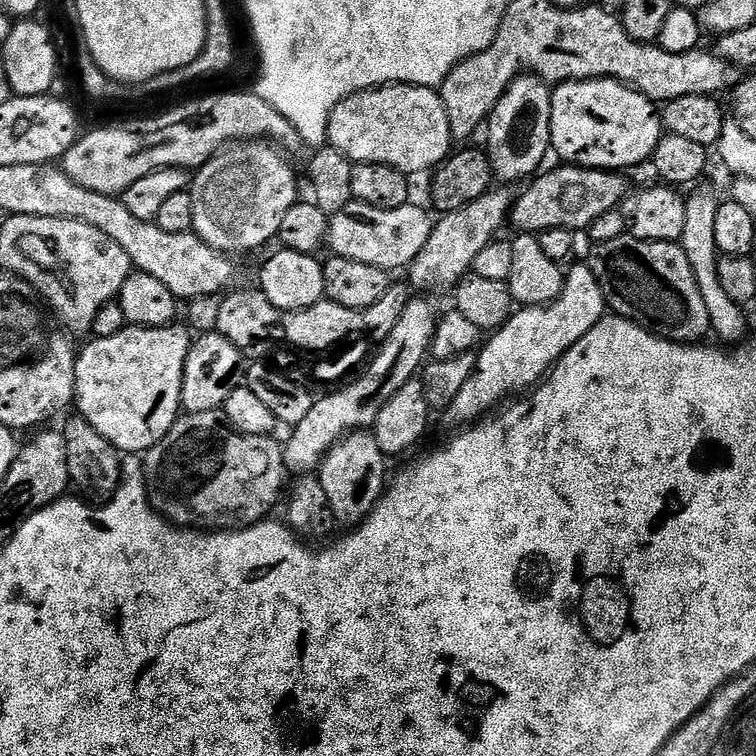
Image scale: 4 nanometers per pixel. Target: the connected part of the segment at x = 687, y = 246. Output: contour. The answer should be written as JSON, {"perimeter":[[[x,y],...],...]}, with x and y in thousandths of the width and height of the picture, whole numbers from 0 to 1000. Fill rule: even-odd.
{"perimeter":[[[921,254],[906,263],[907,299],[902,299],[902,315],[897,319],[905,329],[907,341],[913,341],[913,352],[918,357],[918,368],[923,373],[923,384],[929,389],[929,399],[934,399],[937,427],[943,440],[948,439],[958,450],[976,450],[989,431],[984,419],[985,409],[963,393],[955,384],[955,373],[950,373],[947,347],[950,335],[944,320],[944,283],[950,261],[942,254]]]}

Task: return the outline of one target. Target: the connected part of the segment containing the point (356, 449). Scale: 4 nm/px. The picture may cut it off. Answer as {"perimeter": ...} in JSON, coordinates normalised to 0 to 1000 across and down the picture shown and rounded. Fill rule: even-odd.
{"perimeter":[[[487,569],[462,571],[434,594],[423,611],[421,631],[446,694],[470,696],[492,676],[493,667],[503,661],[511,644],[508,612],[508,598],[500,595],[500,585]]]}

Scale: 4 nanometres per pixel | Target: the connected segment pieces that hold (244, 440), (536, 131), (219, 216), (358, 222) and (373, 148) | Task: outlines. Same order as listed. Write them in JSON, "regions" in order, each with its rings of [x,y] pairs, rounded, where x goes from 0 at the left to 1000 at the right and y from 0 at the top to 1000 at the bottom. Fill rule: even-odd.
{"regions":[[[[295,544],[250,545],[239,549],[212,583],[189,599],[190,642],[196,644],[196,664],[218,688],[255,701],[311,701],[341,693],[356,681],[370,649],[377,649],[376,595],[364,575],[325,575],[302,560]]],[[[702,98],[684,101],[659,130],[659,135],[651,139],[651,146],[643,155],[643,165],[646,164],[643,205],[651,221],[652,234],[657,239],[693,237],[697,239],[716,226],[714,216],[728,206],[730,193],[729,149],[730,124],[726,112],[713,101]]],[[[348,183],[307,188],[292,196],[258,229],[251,243],[257,280],[254,307],[267,320],[272,320],[272,325],[298,336],[308,336],[344,328],[353,317],[364,319],[369,313],[373,287],[378,284],[378,278],[384,278],[384,272],[394,267],[394,259],[392,228],[365,196],[369,194],[364,189]]],[[[467,267],[452,278],[438,282],[431,323],[435,329],[439,327],[437,333],[440,339],[512,352],[515,356],[538,356],[558,325],[563,325],[573,295],[573,287],[566,287],[549,267],[533,270],[521,278],[505,278],[488,270]]],[[[548,111],[472,119],[468,126],[459,127],[434,152],[433,189],[471,217],[509,217],[536,230],[565,229],[575,224],[587,216],[601,196],[593,152],[581,120],[577,116],[553,116]]]]}

